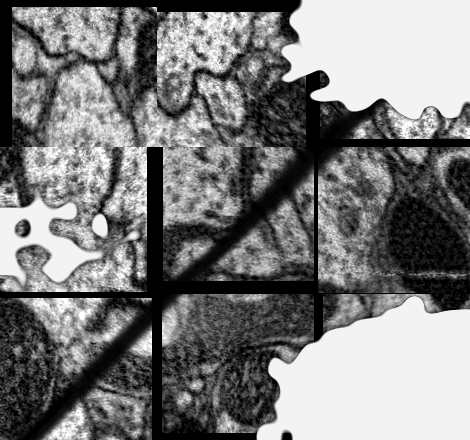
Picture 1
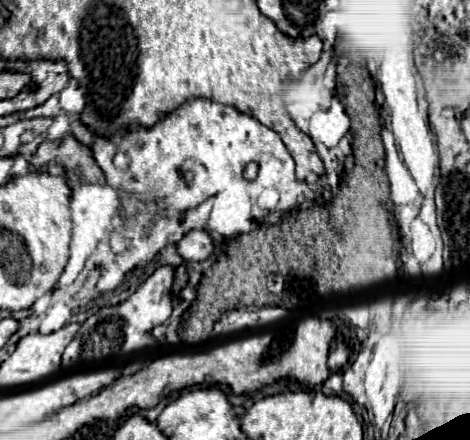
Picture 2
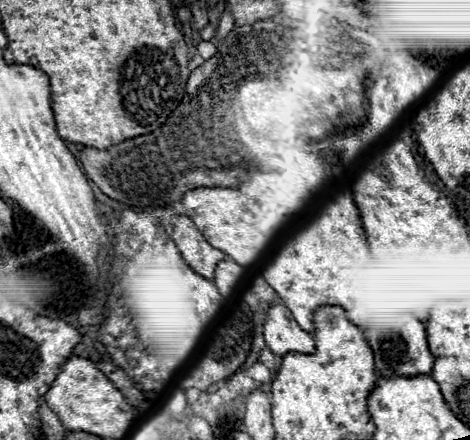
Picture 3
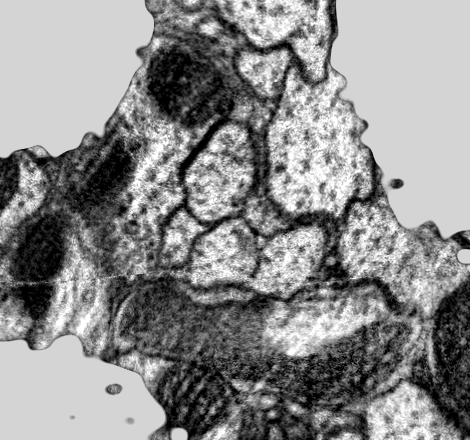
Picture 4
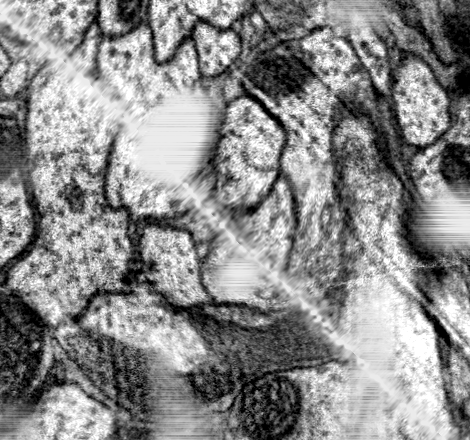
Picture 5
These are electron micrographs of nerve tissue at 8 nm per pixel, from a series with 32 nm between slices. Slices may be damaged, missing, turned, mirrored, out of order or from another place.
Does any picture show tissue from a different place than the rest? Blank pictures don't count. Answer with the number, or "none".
2

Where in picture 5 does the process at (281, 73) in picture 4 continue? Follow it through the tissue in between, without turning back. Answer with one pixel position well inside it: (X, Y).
(218, 49)

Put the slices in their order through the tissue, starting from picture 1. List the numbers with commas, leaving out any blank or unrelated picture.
1, 3, 4, 5

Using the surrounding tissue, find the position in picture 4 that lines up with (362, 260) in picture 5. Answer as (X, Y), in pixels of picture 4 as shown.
(95, 263)

